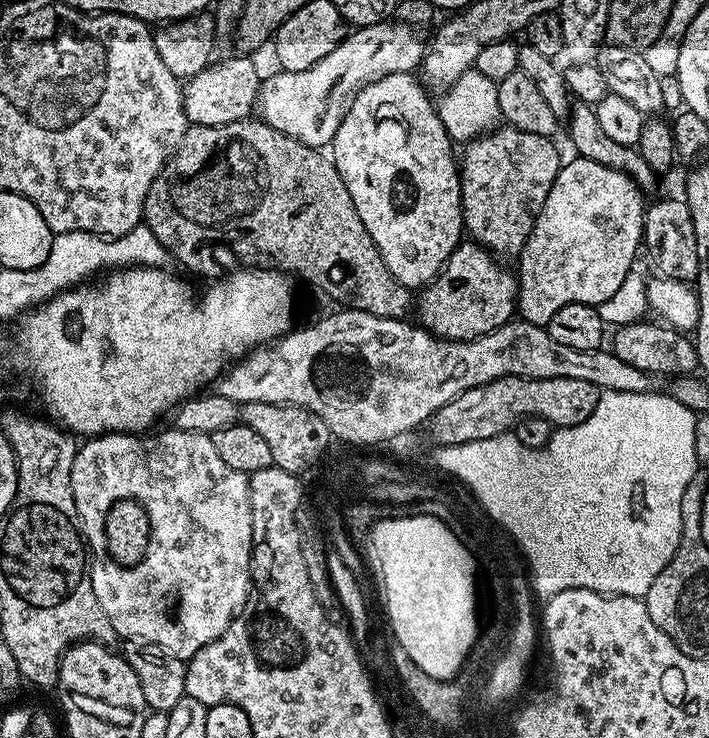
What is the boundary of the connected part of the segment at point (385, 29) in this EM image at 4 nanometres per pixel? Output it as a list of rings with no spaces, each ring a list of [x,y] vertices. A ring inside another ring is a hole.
[[[395,18],[359,25],[349,31],[344,41],[334,46],[326,58],[314,62],[314,66],[293,72],[276,70],[273,76],[265,75],[260,85],[259,119],[306,146],[327,149],[352,105],[352,99],[367,84],[390,74],[415,73],[421,67],[426,44],[420,41],[419,34],[415,27]]]

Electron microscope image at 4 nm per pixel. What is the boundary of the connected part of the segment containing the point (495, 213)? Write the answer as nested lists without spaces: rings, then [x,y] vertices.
[[[496,126],[463,145],[464,156],[462,152],[462,159],[458,164],[460,205],[464,211],[464,231],[475,243],[500,258],[519,257],[534,230],[534,222],[546,202],[546,194],[550,194],[550,186],[562,167],[556,142],[542,134],[526,134],[511,126]]]

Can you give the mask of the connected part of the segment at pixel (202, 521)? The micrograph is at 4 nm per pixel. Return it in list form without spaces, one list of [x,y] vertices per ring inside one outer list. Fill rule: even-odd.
[[[169,427],[169,428],[168,428],[168,429],[167,429],[167,431],[168,431],[168,432],[160,432],[160,433],[158,433],[158,434],[157,434],[157,436],[148,436],[148,435],[152,435],[152,434],[129,434],[129,433],[127,433],[127,432],[114,432],[114,433],[111,433],[111,434],[105,434],[105,435],[103,435],[103,436],[97,436],[97,437],[95,437],[95,438],[88,438],[88,439],[85,439],[85,440],[84,440],[84,441],[83,441],[83,443],[81,443],[81,444],[80,444],[80,445],[79,445],[79,447],[77,447],[77,449],[76,449],[76,457],[75,457],[75,458],[74,458],[74,470],[73,470],[73,471],[72,471],[72,473],[71,473],[71,474],[70,474],[70,482],[71,482],[71,483],[72,483],[72,493],[73,493],[73,494],[74,494],[74,502],[75,502],[75,503],[76,503],[76,512],[77,512],[77,513],[78,513],[78,515],[79,515],[79,516],[80,516],[80,524],[81,524],[81,525],[83,525],[83,527],[84,527],[84,528],[85,528],[85,529],[88,529],[88,528],[96,528],[96,542],[97,542],[97,544],[98,544],[98,545],[99,545],[99,546],[100,546],[100,547],[102,547],[102,548],[100,548],[100,549],[98,549],[98,550],[97,550],[97,552],[96,552],[96,556],[95,556],[95,552],[94,552],[94,555],[93,555],[93,556],[92,556],[92,557],[91,557],[91,560],[90,560],[90,575],[91,575],[91,577],[92,577],[92,589],[93,589],[93,590],[94,590],[94,594],[95,594],[95,595],[96,595],[96,597],[97,597],[97,598],[98,598],[98,602],[99,602],[99,603],[100,603],[100,605],[101,605],[101,606],[102,606],[102,610],[106,610],[106,618],[110,618],[110,626],[114,626],[114,630],[115,630],[115,631],[116,631],[116,635],[117,635],[117,637],[120,637],[120,638],[139,638],[139,639],[141,639],[141,640],[145,640],[145,641],[146,641],[146,642],[154,642],[154,643],[155,643],[155,644],[157,644],[157,645],[158,645],[158,646],[162,646],[162,647],[163,647],[163,648],[165,648],[165,649],[166,649],[166,650],[167,650],[167,652],[173,652],[173,653],[174,653],[174,654],[175,654],[175,655],[176,655],[176,656],[179,656],[179,657],[180,657],[180,659],[181,659],[181,660],[183,660],[183,661],[185,661],[185,662],[187,662],[187,661],[189,661],[189,660],[191,660],[191,658],[192,658],[192,656],[193,656],[193,654],[195,654],[195,653],[196,653],[196,652],[197,652],[197,651],[198,651],[198,650],[202,650],[202,646],[206,646],[206,645],[207,645],[207,644],[208,644],[208,643],[209,643],[209,642],[211,642],[211,641],[212,641],[212,640],[216,640],[216,639],[218,639],[218,637],[220,637],[220,635],[222,635],[222,633],[224,633],[224,632],[225,632],[225,631],[226,631],[226,630],[227,630],[227,628],[228,628],[228,624],[229,624],[229,622],[231,622],[231,621],[232,621],[232,617],[233,617],[233,616],[235,616],[235,615],[237,615],[237,613],[239,613],[239,611],[240,611],[240,609],[241,609],[241,608],[243,608],[243,606],[244,606],[244,602],[245,602],[245,600],[247,600],[247,598],[248,598],[248,594],[249,594],[249,591],[250,591],[250,589],[251,589],[251,587],[252,587],[252,515],[251,515],[251,514],[250,514],[250,486],[249,486],[249,485],[248,485],[248,476],[247,476],[247,475],[245,475],[245,473],[242,473],[242,472],[239,472],[239,471],[238,471],[238,470],[230,470],[230,466],[226,466],[226,462],[222,462],[222,457],[221,457],[221,456],[220,456],[220,455],[218,455],[218,454],[217,454],[217,453],[216,453],[216,452],[215,452],[215,451],[214,451],[214,442],[213,442],[213,441],[212,441],[212,438],[211,438],[211,435],[209,435],[209,433],[207,433],[207,432],[191,432],[191,431],[190,431],[190,430],[178,430],[178,429],[177,429],[177,428],[173,428],[173,427]],[[119,552],[125,552],[125,554],[126,554],[126,555],[128,555],[128,556],[132,556],[132,555],[134,555],[134,554],[135,554],[135,552],[144,552],[144,553],[142,553],[142,554],[141,554],[141,556],[136,556],[136,557],[134,557],[134,558],[133,558],[133,560],[132,560],[132,561],[130,561],[130,562],[129,562],[129,564],[123,564],[123,562],[122,562],[122,561],[120,561],[120,560],[115,560],[115,558],[114,558],[114,557],[112,557],[112,556],[116,556],[116,555],[118,555],[118,554],[119,554]],[[164,600],[170,600],[170,602],[174,602],[174,604],[178,604],[178,602],[182,602],[182,622],[180,622],[180,624],[166,624],[166,618],[164,618],[164,606],[162,606],[162,604],[164,604]]]

